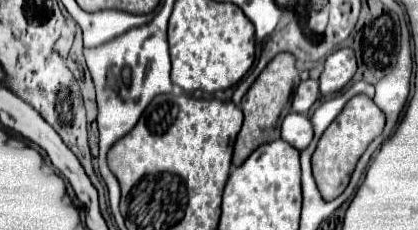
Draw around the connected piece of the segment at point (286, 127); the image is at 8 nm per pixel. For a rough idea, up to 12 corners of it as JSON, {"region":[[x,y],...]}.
{"region":[[291,111],[283,119],[281,137],[295,149],[313,139],[309,117]]}

